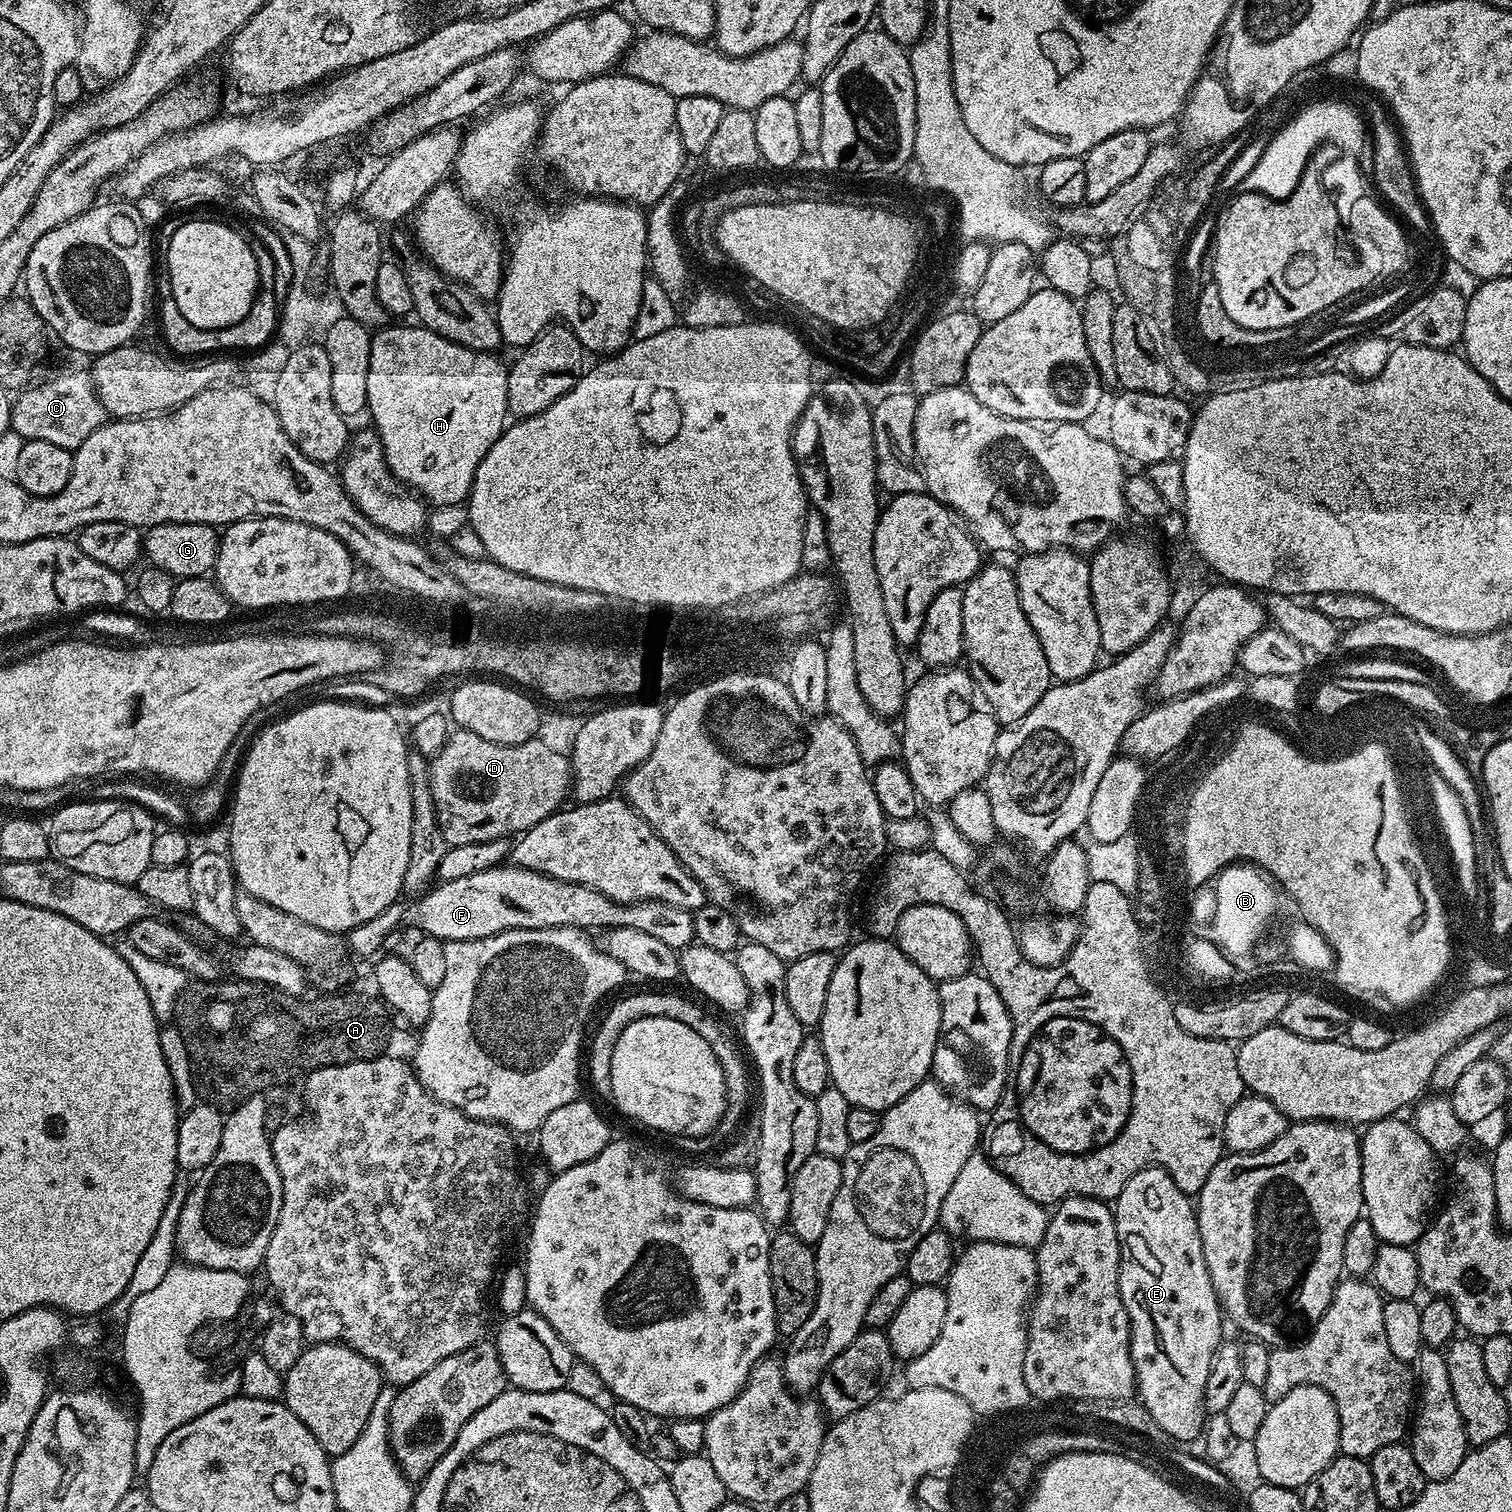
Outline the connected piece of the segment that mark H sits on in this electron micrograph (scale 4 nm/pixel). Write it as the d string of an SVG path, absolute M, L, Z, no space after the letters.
M385 326L372 337L372 349L370 350L370 374L366 377L366 398L368 399L367 415L372 415L371 427L380 435L382 450L384 451L384 461L388 463L389 470L395 474L408 488L412 489L417 496L423 498L429 505L437 504L440 508L452 508L455 504L463 505L467 501L468 495L472 492L474 474L486 458L490 446L498 442L498 438L503 434L506 425L510 420L508 410L508 368L499 360L499 355L491 352L479 352L470 350L466 346L458 346L438 334L434 334L430 329L423 326L416 328L392 328Z

